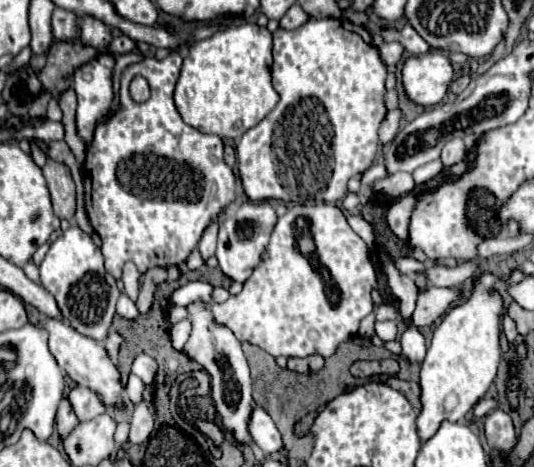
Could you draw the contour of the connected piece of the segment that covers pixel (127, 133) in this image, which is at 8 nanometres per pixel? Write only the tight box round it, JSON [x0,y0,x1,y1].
[83,52,235,280]

